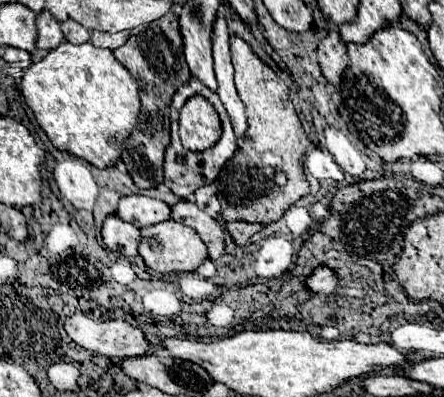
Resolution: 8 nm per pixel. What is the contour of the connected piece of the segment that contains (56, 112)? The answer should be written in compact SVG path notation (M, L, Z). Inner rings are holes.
M63 41L41 61L31 63L21 79L20 92L51 143L61 151L73 153L89 161L97 169L111 167L119 159L123 141L133 131L141 108L139 85L131 77L131 73L115 59L111 49L99 49L91 43L73 45L69 41Z

